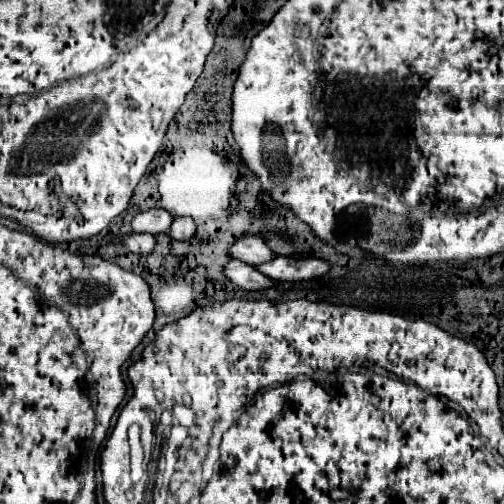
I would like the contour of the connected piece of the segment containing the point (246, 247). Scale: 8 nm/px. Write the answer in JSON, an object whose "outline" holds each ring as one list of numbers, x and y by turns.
{"outline":[[245,236,233,244,229,250,233,258,239,258,243,262,249,262,253,266,261,262,269,262,271,258,277,258,277,254,269,248,269,244,261,236]]}

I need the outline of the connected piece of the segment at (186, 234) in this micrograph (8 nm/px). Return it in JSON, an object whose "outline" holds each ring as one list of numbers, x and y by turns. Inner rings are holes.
{"outline":[[185,216,185,218,177,218,173,222,173,228,169,230,169,236,173,236,175,240,191,240,197,232,197,226,195,226,195,220]]}

